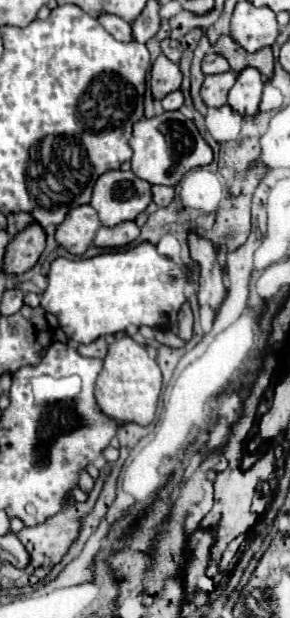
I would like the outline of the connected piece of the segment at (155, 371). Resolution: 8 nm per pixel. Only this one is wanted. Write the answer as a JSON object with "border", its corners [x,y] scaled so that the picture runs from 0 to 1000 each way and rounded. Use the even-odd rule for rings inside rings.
{"border":[[[448,544],[407,547],[372,563],[372,576],[359,579],[359,595],[331,618],[331,647],[359,670],[393,676],[407,686],[462,683],[503,689],[531,680],[538,654],[559,628],[559,602],[538,583],[524,583],[497,560],[462,553]]]}

